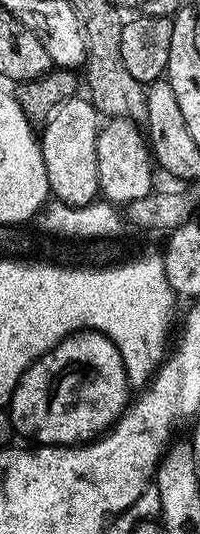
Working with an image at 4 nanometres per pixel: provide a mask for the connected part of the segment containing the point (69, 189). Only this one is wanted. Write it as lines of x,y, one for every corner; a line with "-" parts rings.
66,96
54,106
42,129
40,146
52,197
71,207
91,205
99,194
96,154
98,111
86,97

